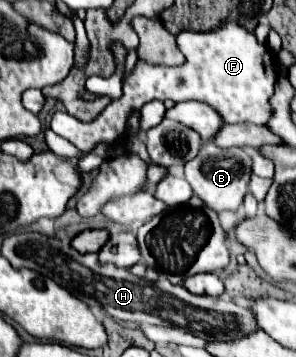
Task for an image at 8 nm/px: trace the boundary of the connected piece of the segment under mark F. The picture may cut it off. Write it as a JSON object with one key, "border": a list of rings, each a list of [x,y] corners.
{"border":[[[228,21],[222,29],[210,33],[192,33],[184,31],[176,37],[180,51],[186,61],[178,67],[148,65],[138,61],[134,71],[124,81],[124,95],[118,101],[112,101],[94,121],[82,123],[68,113],[54,113],[50,129],[74,143],[80,151],[90,151],[96,143],[118,143],[126,135],[126,119],[130,111],[140,109],[152,99],[172,99],[172,101],[202,101],[222,113],[224,123],[256,123],[264,125],[270,117],[270,93],[274,93],[272,71],[266,69],[266,47],[260,45],[254,33],[238,27],[234,21]]]}

